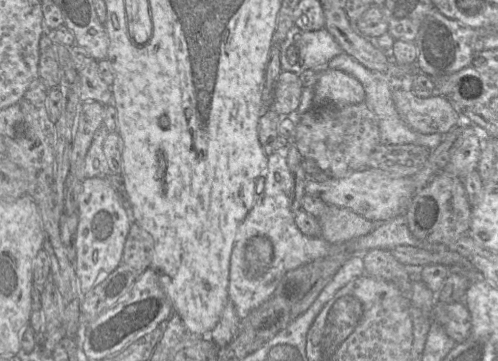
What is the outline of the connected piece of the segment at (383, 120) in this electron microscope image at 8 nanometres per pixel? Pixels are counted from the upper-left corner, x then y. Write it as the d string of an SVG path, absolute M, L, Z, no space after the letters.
M343 52L328 62L329 69L343 71L355 77L365 90L365 103L370 111L375 115L379 126L379 143L383 145L415 144L428 148L430 151L435 149L442 141L441 134L422 134L409 128L398 114L392 99L392 91L395 83L389 79L385 73L372 71L357 60Z

